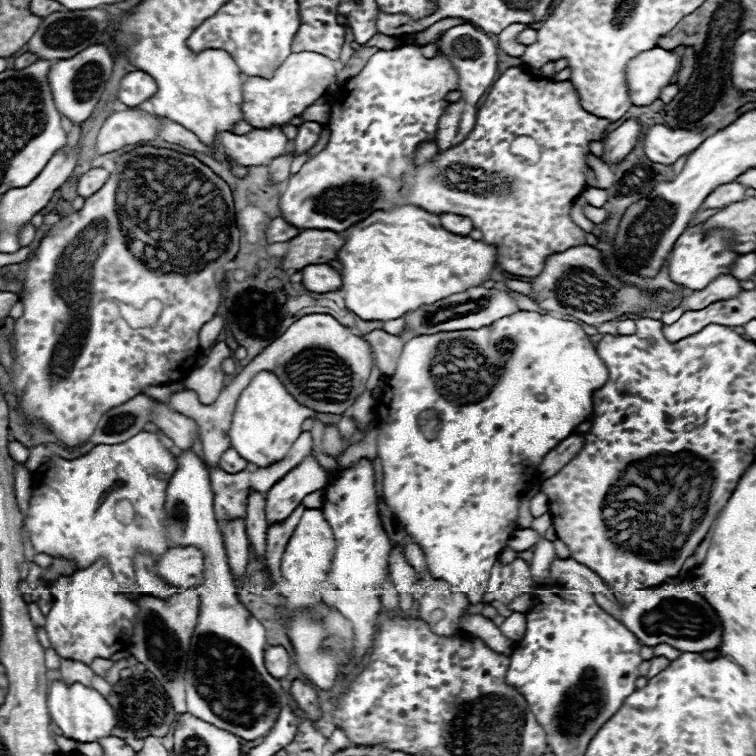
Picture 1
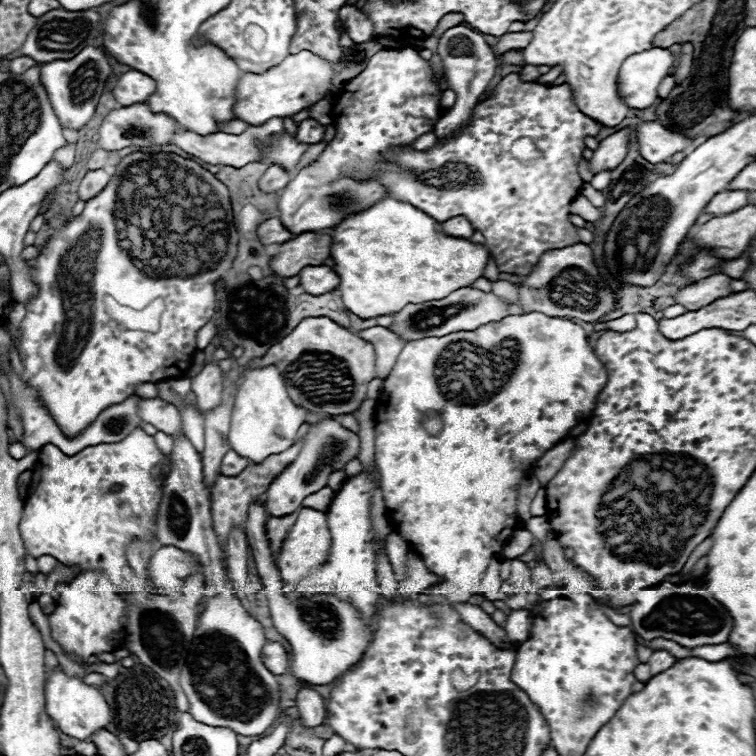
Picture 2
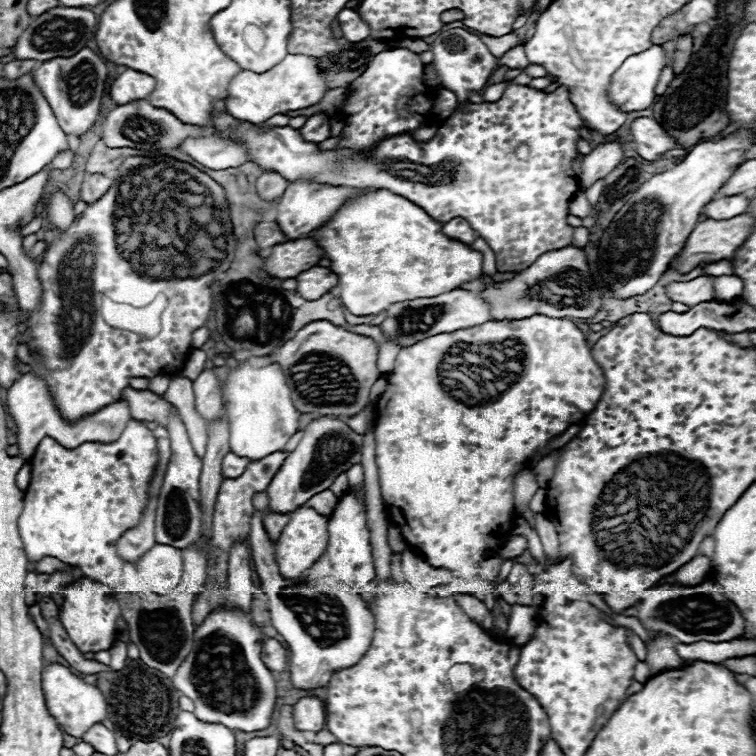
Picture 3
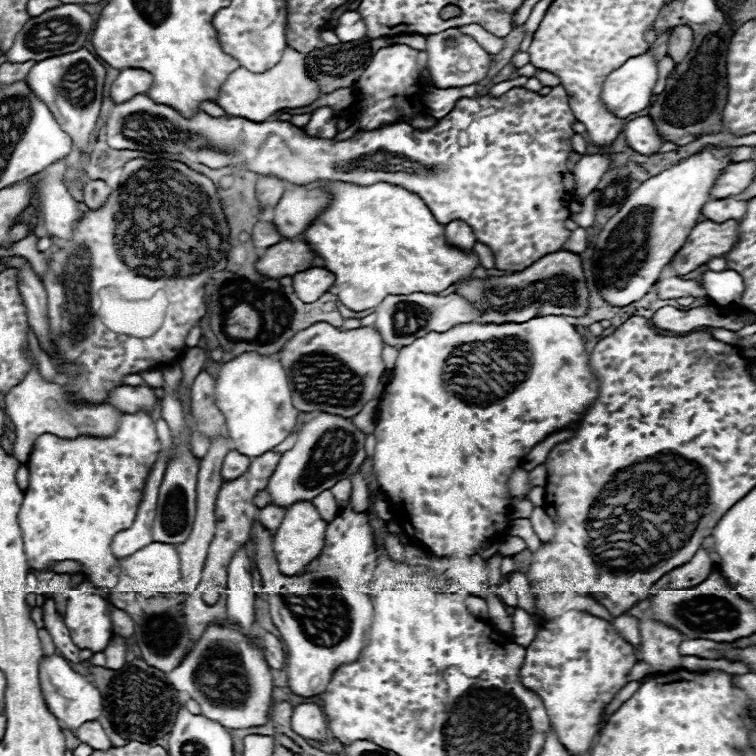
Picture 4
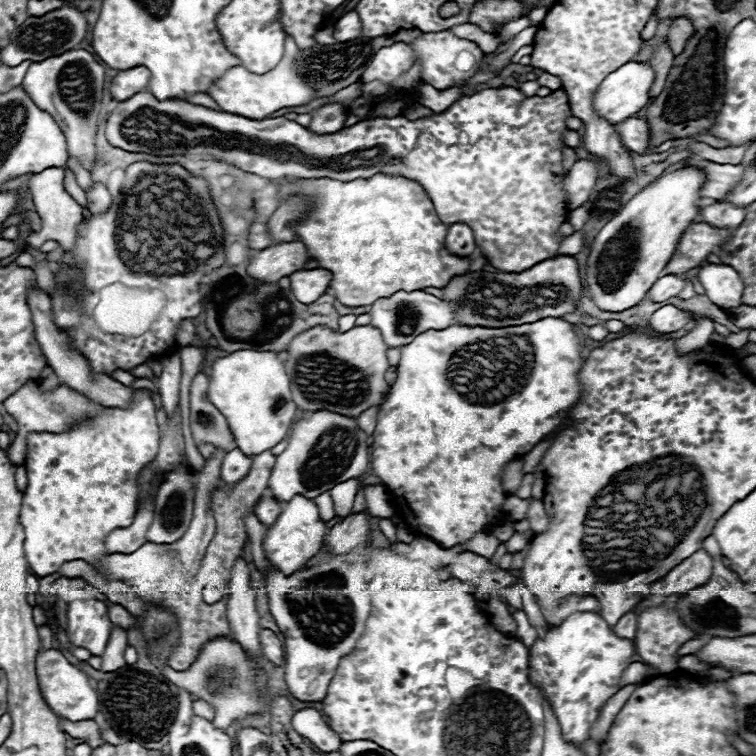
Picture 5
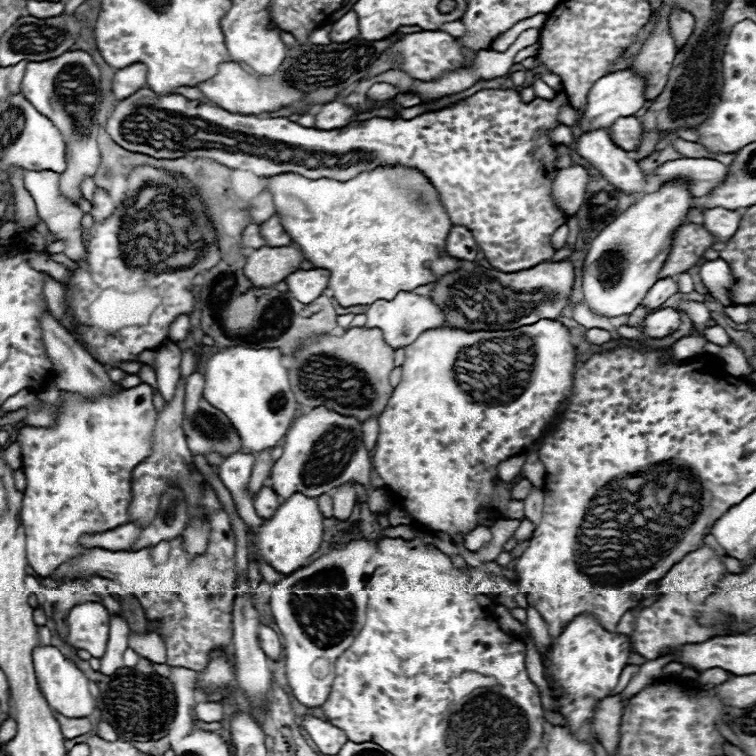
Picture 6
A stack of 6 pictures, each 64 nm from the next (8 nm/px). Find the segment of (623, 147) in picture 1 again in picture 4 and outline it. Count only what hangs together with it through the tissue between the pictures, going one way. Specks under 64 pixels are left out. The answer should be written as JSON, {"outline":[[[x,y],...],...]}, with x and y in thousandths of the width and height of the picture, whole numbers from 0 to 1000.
{"outline":[[[802,204],[770,206],[762,214],[759,225],[757,225],[757,233],[759,233],[759,265],[775,262],[788,249],[794,235],[804,228],[804,220],[807,220],[807,209]]]}

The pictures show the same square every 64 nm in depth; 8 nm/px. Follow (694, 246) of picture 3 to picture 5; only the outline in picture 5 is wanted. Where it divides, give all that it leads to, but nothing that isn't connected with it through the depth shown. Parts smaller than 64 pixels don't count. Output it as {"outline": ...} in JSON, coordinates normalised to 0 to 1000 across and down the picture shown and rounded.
{"outline":[[[934,294],[913,296],[902,310],[894,333],[889,336],[886,347],[876,357],[876,362],[905,362],[921,352],[926,352],[937,336],[958,325],[968,310],[963,304],[950,304],[937,299]]]}

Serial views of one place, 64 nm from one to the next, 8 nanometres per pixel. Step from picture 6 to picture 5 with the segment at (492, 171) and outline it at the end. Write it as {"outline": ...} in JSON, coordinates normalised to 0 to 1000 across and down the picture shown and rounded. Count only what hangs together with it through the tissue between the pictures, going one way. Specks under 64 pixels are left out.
{"outline":[[[672,114],[672,116],[646,116],[646,119],[635,119],[624,127],[611,127],[593,146],[587,146],[582,151],[571,151],[566,156],[556,156],[556,159],[537,159],[534,153],[495,156],[495,159],[471,161],[468,167],[452,169],[450,175],[442,175],[442,177],[415,177],[407,169],[402,169],[402,167],[397,167],[386,159],[378,159],[378,156],[331,159],[331,156],[323,156],[323,153],[315,153],[315,151],[304,151],[304,148],[294,148],[294,146],[288,148],[288,146],[262,140],[262,138],[254,138],[254,135],[246,135],[246,132],[206,132],[196,119],[190,119],[190,122],[183,122],[180,127],[169,130],[164,135],[156,135],[156,140],[148,146],[148,151],[140,161],[140,183],[148,193],[161,196],[167,201],[193,201],[193,204],[201,204],[201,206],[251,206],[251,204],[254,206],[262,206],[262,204],[283,206],[291,214],[299,214],[304,220],[312,220],[317,225],[325,225],[325,228],[333,228],[333,230],[341,230],[341,233],[357,235],[357,238],[368,238],[368,235],[405,235],[405,238],[410,238],[410,235],[439,235],[439,238],[460,241],[460,238],[471,238],[471,235],[489,235],[500,228],[505,228],[505,230],[532,230],[537,235],[553,238],[561,246],[561,251],[566,254],[569,265],[574,267],[574,275],[577,275],[585,294],[590,294],[590,296],[611,294],[611,296],[619,296],[624,302],[627,315],[630,315],[630,325],[640,333],[640,339],[646,341],[646,347],[653,354],[659,354],[664,360],[690,360],[690,357],[698,357],[698,354],[704,354],[706,349],[712,349],[717,344],[725,344],[725,341],[735,339],[738,325],[741,325],[741,315],[738,315],[735,307],[751,291],[751,275],[746,270],[746,257],[743,257],[743,235],[749,230],[749,225],[743,222],[746,188],[741,183],[743,175],[749,172],[749,164],[746,164],[749,153],[754,153],[754,140],[751,140],[749,122],[743,116],[733,119],[722,130],[714,130],[714,127],[696,130],[688,119]]]}

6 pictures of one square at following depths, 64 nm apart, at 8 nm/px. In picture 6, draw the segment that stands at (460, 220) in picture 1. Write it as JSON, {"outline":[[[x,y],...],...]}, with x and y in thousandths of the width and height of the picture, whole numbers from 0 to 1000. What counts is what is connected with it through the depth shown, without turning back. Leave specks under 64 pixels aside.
{"outline":[[[601,299],[590,315],[590,333],[608,344],[627,344],[632,333],[632,323],[619,302]]]}

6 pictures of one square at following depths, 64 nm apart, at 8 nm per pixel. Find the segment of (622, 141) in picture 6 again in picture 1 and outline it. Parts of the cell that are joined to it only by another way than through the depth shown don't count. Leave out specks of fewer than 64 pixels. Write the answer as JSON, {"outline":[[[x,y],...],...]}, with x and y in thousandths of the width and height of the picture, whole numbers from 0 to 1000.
{"outline":[[[868,164],[852,172],[852,204],[857,212],[870,217],[889,217],[897,206],[913,204],[921,198],[944,172],[902,172],[884,169],[878,164]]]}

